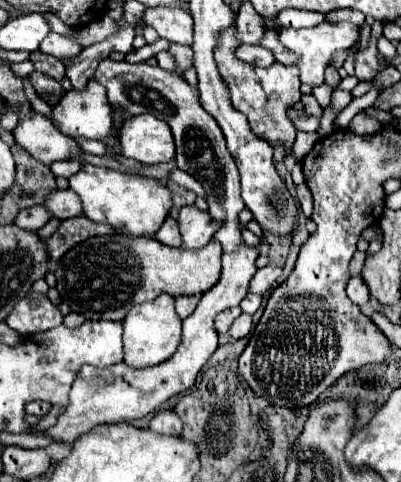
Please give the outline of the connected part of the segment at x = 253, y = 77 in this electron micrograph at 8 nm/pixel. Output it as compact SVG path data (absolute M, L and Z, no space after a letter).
M230 27L230 31L222 31L222 51L218 51L218 69L222 71L222 75L226 75L226 83L230 83L230 95L234 99L234 107L248 117L248 123L258 137L266 139L268 143L280 141L284 143L286 153L290 153L296 129L286 113L290 105L300 101L298 69L294 65L282 65L282 63L272 63L267 68L238 63L238 59L234 59L232 55L232 49L238 45L240 43L234 43L234 27Z

